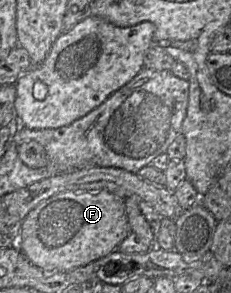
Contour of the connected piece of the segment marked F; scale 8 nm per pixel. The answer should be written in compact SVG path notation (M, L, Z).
M106 190L67 191L42 201L22 219L18 248L43 271L69 271L116 250L128 233L123 199Z

